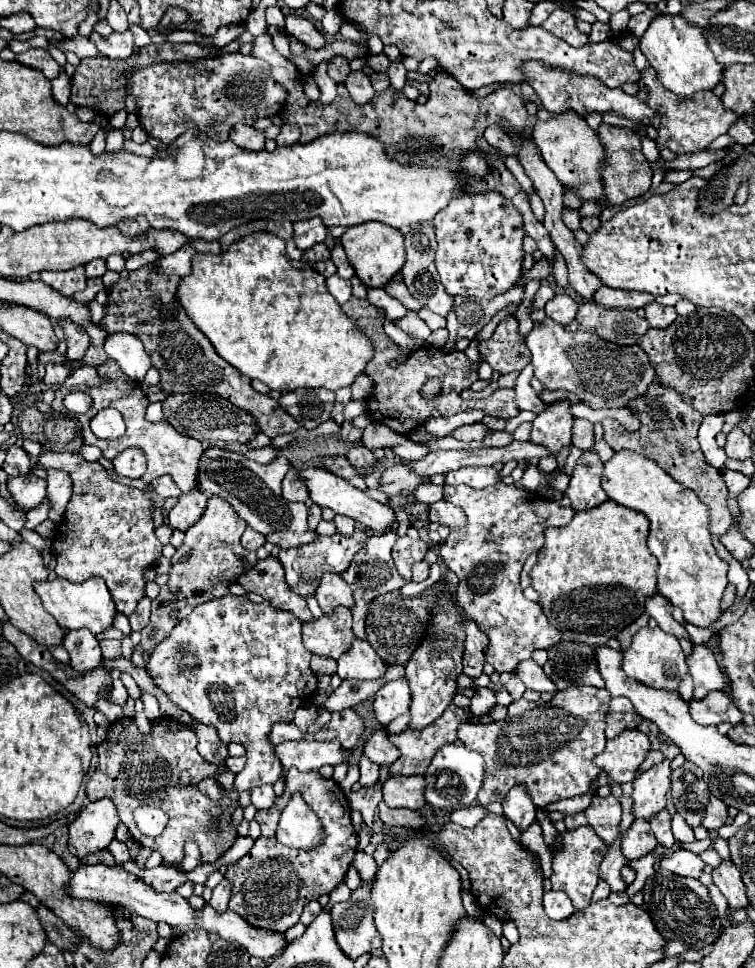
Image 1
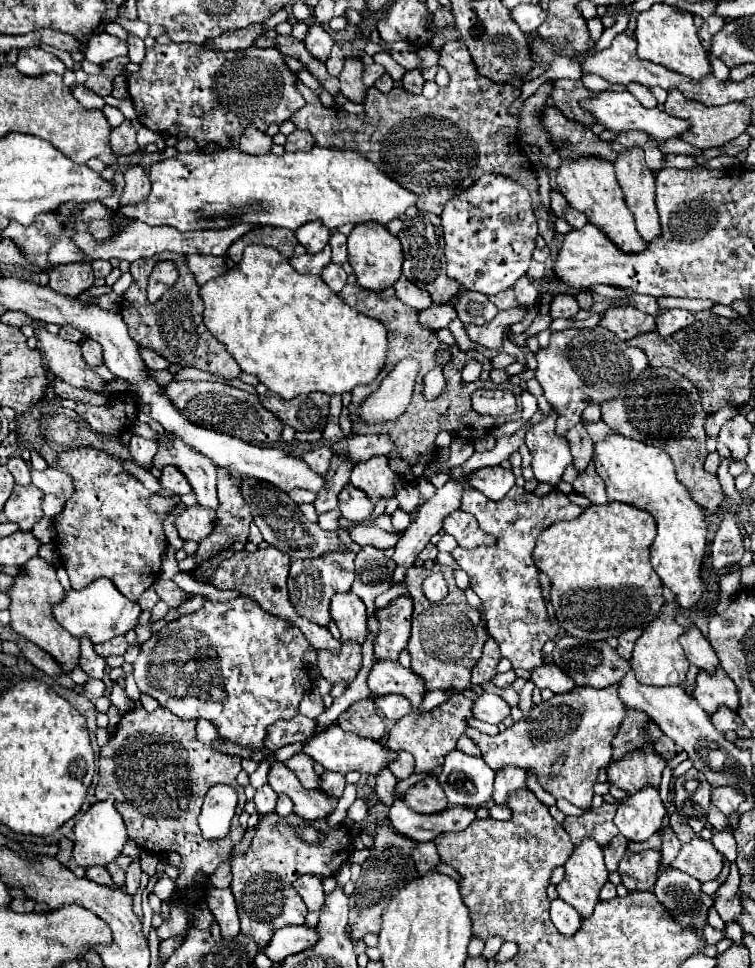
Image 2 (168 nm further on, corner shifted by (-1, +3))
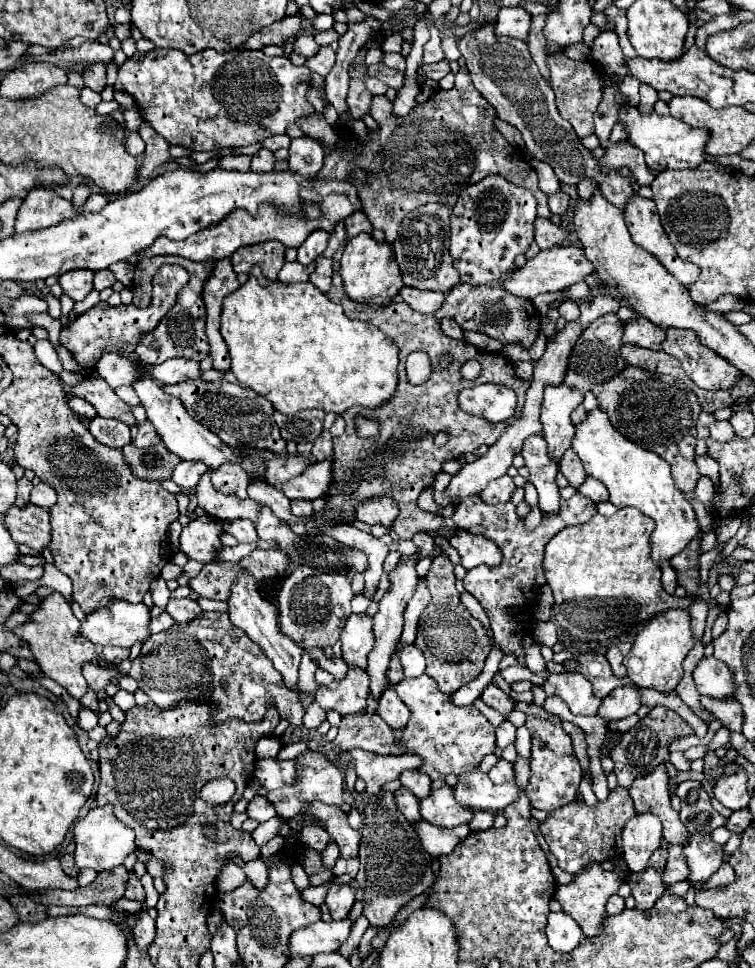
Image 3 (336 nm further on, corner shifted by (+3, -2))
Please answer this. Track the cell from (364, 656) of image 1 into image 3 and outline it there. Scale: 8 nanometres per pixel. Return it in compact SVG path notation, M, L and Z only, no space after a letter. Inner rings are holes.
M427 674L417 678L403 678L397 684L387 682L387 688L395 690L411 710L399 744L405 746L409 754L417 754L423 758L419 772L427 774L431 780L443 778L445 774L469 772L479 766L485 754L495 752L497 746L493 726L487 722L487 718L473 704L453 706L449 696L439 692L437 684Z

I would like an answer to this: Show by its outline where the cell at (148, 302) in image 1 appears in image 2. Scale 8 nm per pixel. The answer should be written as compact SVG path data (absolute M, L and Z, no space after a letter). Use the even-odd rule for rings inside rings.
M159 255L135 261L131 265L133 285L127 289L121 303L121 317L129 327L129 335L141 347L153 349L155 353L167 357L171 363L211 371L221 377L239 377L241 369L237 367L235 359L225 351L225 345L219 343L203 323L205 305L201 303L201 299L161 299L155 305L147 301L147 279L157 261Z

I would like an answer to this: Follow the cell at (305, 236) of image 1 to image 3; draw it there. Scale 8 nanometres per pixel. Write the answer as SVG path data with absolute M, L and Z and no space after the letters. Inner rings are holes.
M315 230L311 232L305 242L299 246L299 256L297 256L297 262L301 264L311 264L315 262L317 256L323 254L323 250L327 248L327 240L329 240L329 232L325 230Z

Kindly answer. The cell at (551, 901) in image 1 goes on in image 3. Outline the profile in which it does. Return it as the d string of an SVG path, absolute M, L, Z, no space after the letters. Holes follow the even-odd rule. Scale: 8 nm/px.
M563 910L551 912L547 922L547 940L555 952L571 952L583 940L583 932L579 924L571 920Z

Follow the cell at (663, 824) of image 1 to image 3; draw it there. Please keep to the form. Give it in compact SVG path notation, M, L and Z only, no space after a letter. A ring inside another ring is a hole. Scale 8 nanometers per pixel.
M669 844L667 852L669 852L669 856L667 856L667 864L665 864L665 870L663 870L665 886L675 884L677 880L685 880L685 872L689 872L685 868L685 856L683 856L679 844Z

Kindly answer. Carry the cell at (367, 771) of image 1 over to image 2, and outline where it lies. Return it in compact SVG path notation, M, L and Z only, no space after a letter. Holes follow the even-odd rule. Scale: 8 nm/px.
M383 769L377 777L377 797L381 799L381 803L385 803L387 807L391 807L391 803L395 803L399 797L395 795L395 787L397 787L397 779L389 769Z

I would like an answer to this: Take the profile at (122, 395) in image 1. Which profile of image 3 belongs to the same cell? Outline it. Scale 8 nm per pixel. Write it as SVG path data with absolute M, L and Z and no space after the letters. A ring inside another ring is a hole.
M205 472L201 476L199 486L195 488L195 496L199 500L199 508L203 508L209 516L223 520L223 522L233 522L237 518L249 518L253 522L257 522L257 514L259 514L259 504L255 500L237 500L231 496L221 496L219 492L215 492L215 488L211 486L211 474Z

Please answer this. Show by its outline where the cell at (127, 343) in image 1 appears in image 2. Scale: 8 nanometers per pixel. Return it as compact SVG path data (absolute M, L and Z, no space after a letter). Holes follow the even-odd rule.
M141 347L141 357L143 357L143 361L147 363L147 367L149 367L151 371L163 371L163 369L169 369L169 365L171 365L165 357L157 355L157 353L151 351L151 349L143 349L143 347Z

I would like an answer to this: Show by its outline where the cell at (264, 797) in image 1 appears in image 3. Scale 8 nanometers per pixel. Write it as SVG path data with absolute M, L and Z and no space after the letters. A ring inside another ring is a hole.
M255 794L255 798L249 802L249 808L247 808L247 816L257 820L257 822L265 822L269 818L275 818L275 808L273 804L267 800L267 796L259 796Z

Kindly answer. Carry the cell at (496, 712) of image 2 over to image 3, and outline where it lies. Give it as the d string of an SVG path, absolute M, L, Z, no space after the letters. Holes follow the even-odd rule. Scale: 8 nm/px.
M503 720L497 728L495 728L495 734L497 734L497 748L505 748L507 744L515 742L515 726L509 722L509 720Z

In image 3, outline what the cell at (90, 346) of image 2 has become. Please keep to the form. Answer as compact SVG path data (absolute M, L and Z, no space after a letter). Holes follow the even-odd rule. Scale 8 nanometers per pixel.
M103 352L93 366L93 374L103 378L113 388L123 384L127 386L133 384L133 372L137 372L133 364L137 364L137 360L127 360L115 352Z

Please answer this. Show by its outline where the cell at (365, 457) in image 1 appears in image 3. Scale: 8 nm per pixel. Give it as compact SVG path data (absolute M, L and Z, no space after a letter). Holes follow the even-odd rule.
M387 494L369 500L359 500L359 504L355 506L355 518L365 524L391 526L397 514L399 514L397 502Z

